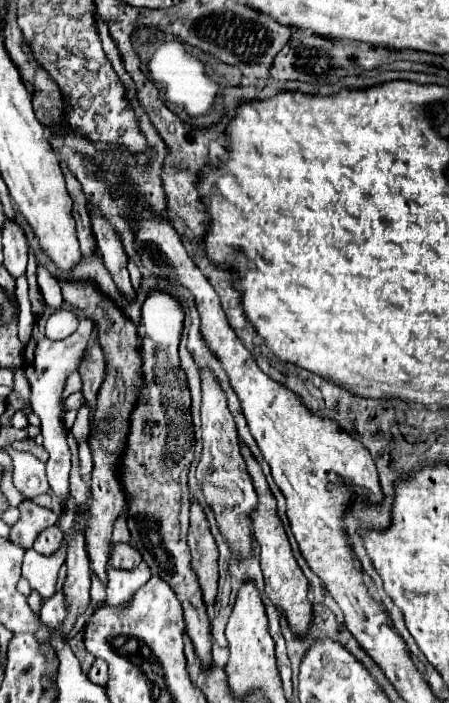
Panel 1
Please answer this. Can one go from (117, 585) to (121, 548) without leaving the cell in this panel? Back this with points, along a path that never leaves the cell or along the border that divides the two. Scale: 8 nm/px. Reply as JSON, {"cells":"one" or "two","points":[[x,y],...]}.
{"cells":"two","points":[[110,565],[114,569],[130,570],[138,567],[138,565],[140,565],[140,563],[143,560]]}

